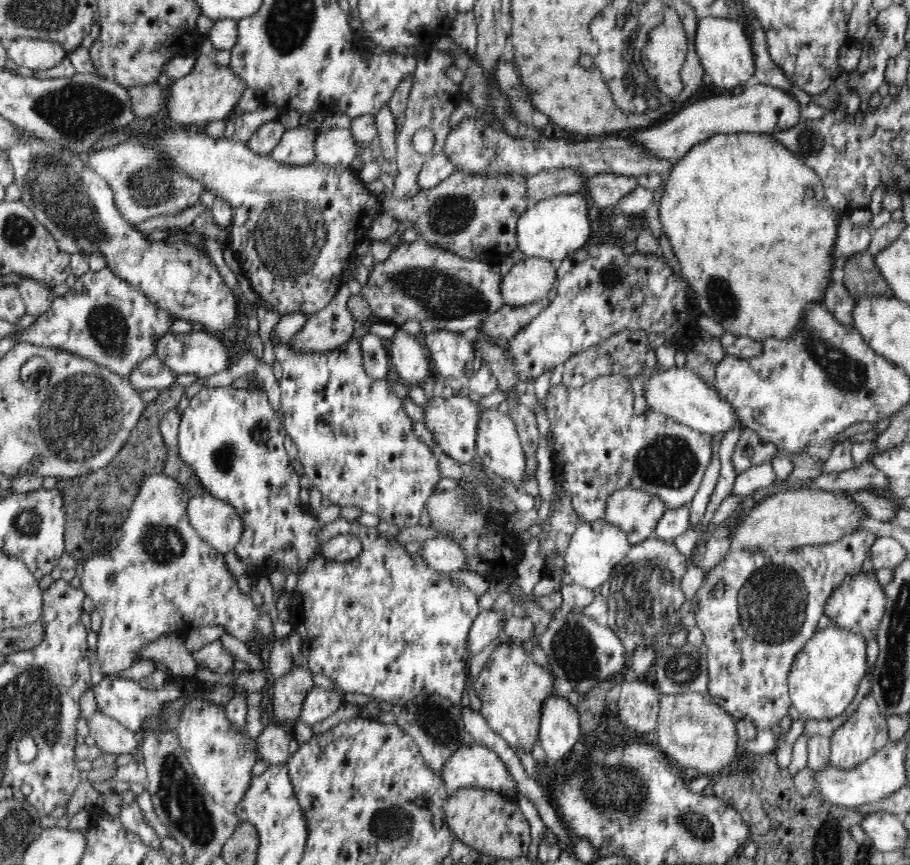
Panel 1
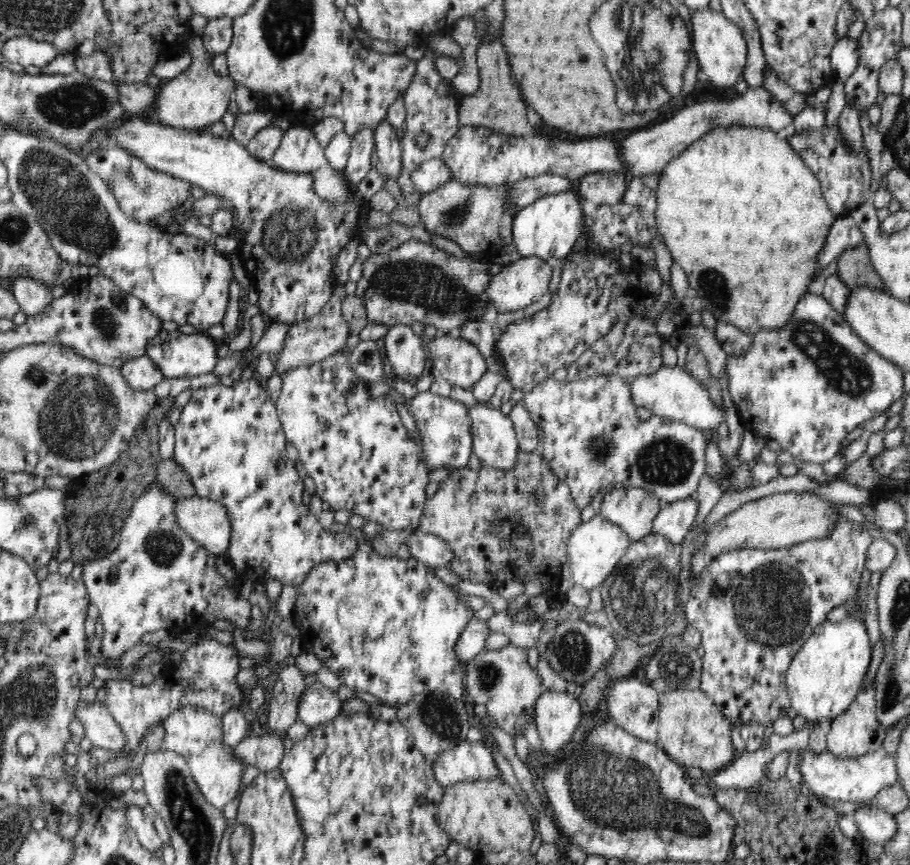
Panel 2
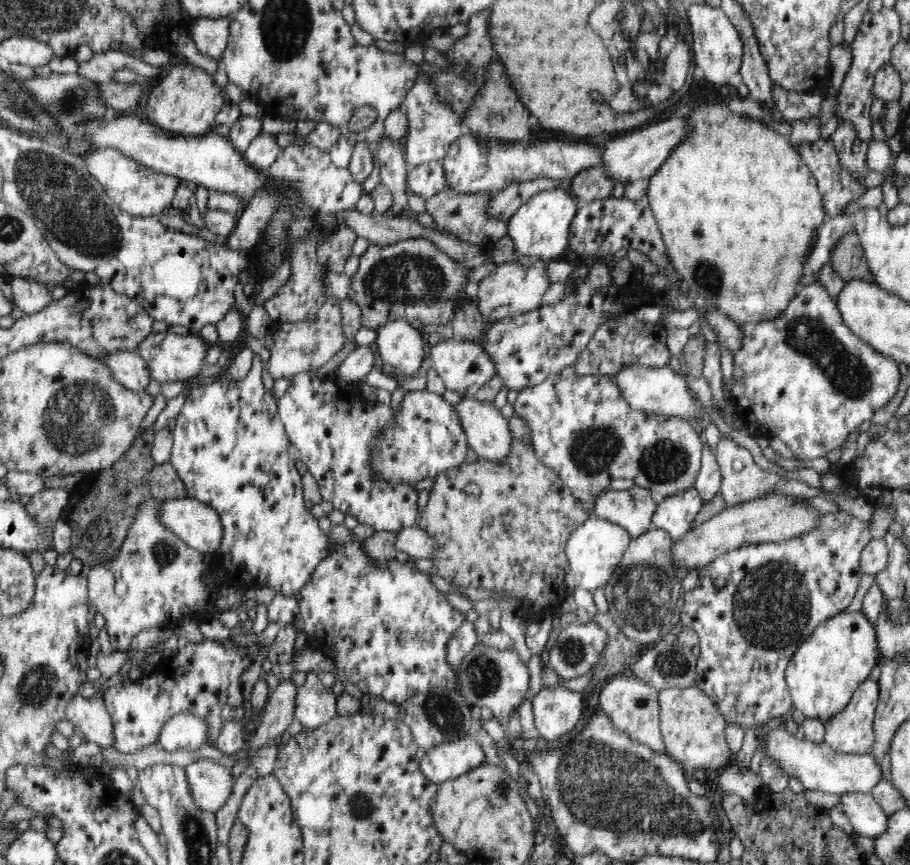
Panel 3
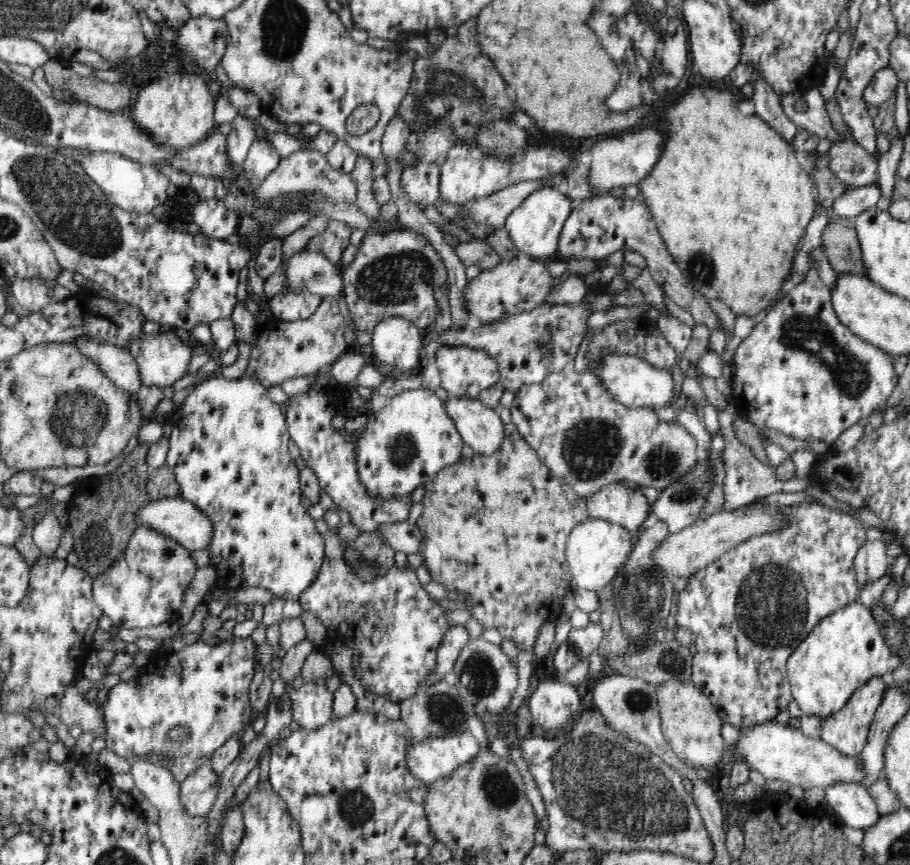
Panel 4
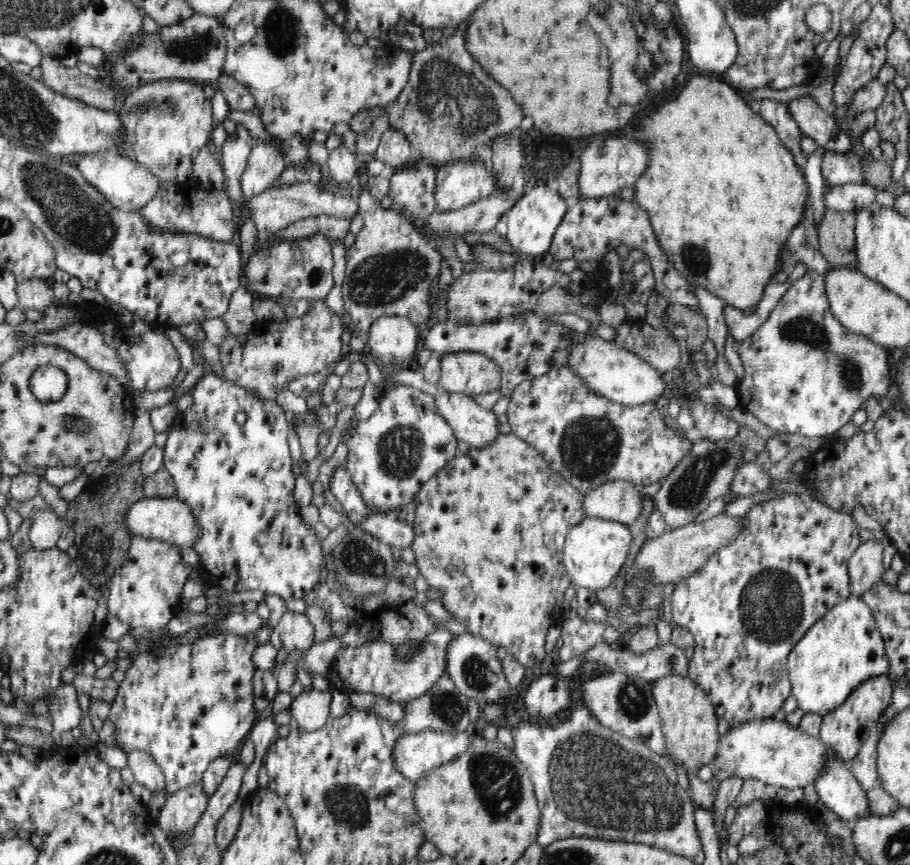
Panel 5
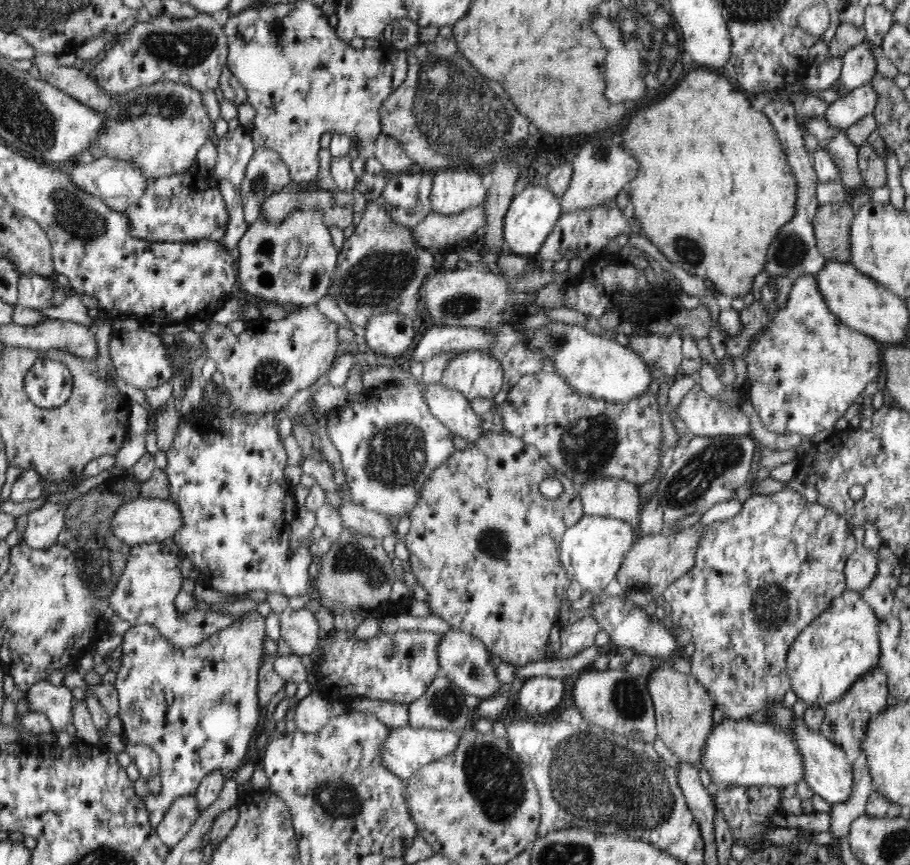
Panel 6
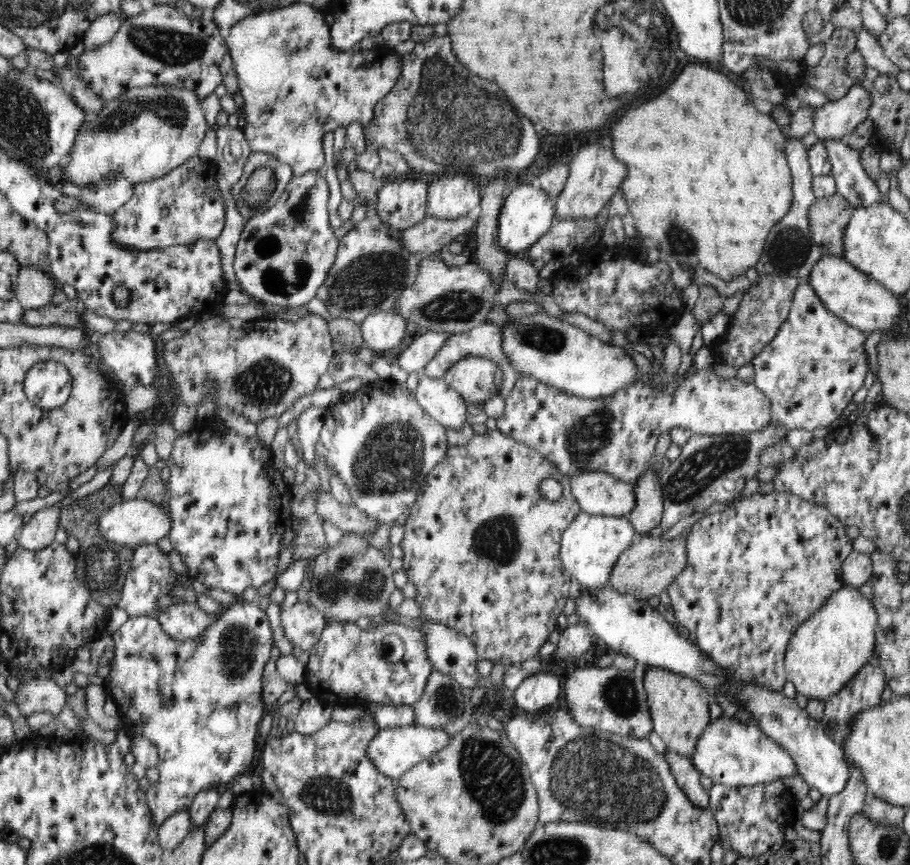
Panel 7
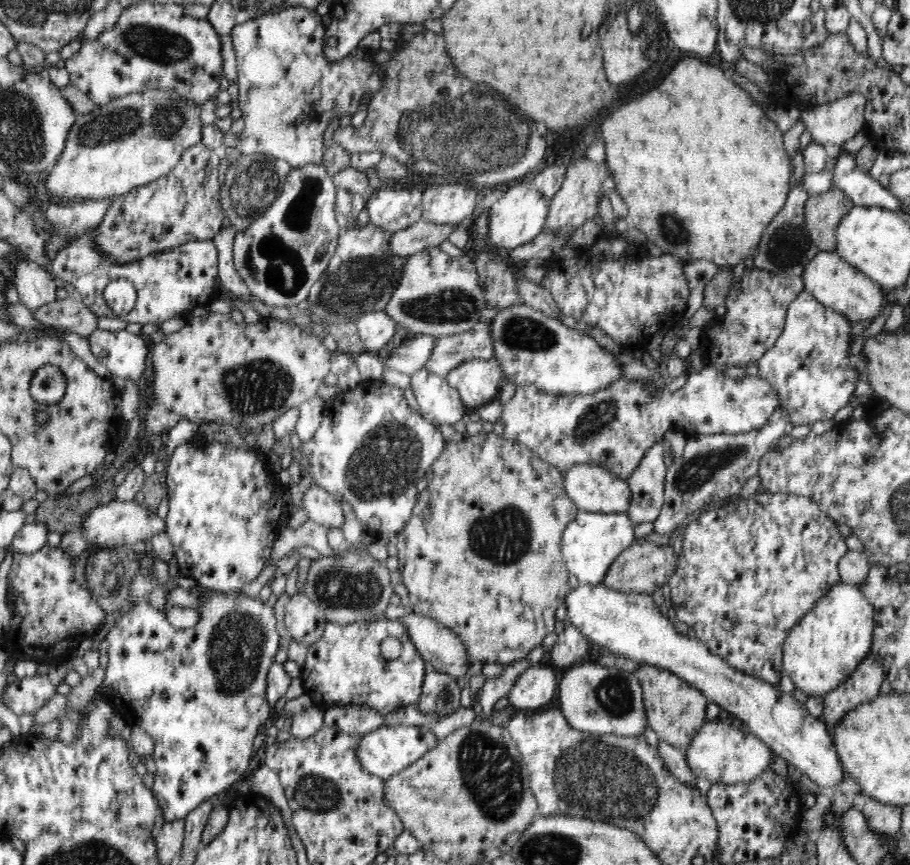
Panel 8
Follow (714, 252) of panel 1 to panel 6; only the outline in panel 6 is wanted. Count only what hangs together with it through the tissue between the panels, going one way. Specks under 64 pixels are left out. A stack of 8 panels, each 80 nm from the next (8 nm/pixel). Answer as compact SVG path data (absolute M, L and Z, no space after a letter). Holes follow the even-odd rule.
M700 67L700 70L690 72L668 98L664 98L662 102L646 108L646 110L640 110L636 116L632 116L628 126L624 128L622 136L624 136L623 152L630 154L631 158L634 158L637 162L635 176L628 185L628 196L633 204L634 216L640 224L641 234L659 247L660 252L672 264L682 267L682 270L692 274L692 276L699 276L700 280L710 280L715 286L714 290L720 292L729 300L746 296L748 292L752 291L754 278L764 270L768 246L772 244L772 240L780 232L780 228L784 224L788 224L792 220L794 212L796 212L796 176L790 169L788 157L786 157L777 132L768 117L763 111L755 110L751 103L744 98L744 94L734 90L734 86L728 81L727 77L716 75L706 68Z

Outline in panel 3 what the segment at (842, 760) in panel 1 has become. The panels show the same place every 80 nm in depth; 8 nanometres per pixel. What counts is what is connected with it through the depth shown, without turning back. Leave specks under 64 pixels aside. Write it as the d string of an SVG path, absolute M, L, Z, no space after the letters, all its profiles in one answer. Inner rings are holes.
M866 679L854 691L846 708L837 715L831 716L824 723L824 742L828 743L834 750L847 755L861 755L872 752L872 746L876 742L874 735L874 718L879 699L879 684Z

